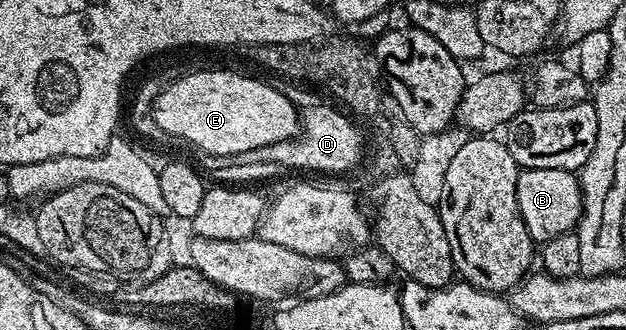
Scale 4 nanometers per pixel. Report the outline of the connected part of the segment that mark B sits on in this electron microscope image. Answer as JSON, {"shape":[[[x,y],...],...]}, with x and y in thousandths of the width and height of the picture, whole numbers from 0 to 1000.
{"shape":[[[837,509],[827,524],[824,612],[847,724],[871,733],[922,694],[923,667],[930,655],[930,561],[915,521]]]}

